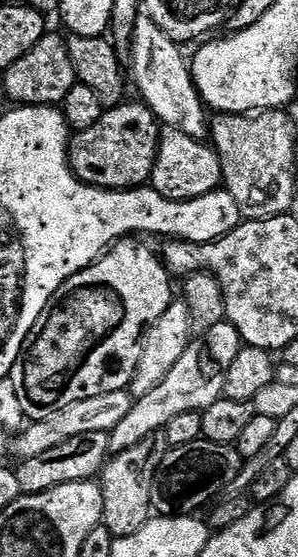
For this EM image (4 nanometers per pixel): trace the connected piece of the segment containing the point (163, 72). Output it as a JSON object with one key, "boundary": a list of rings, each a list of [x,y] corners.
{"boundary":[[[139,16],[134,24],[134,36],[132,38],[132,58],[134,57],[134,73],[132,69],[132,81],[138,84],[138,93],[141,100],[157,115],[159,122],[167,129],[184,131],[184,135],[192,135],[198,141],[206,141],[208,137],[208,110],[202,104],[202,97],[198,88],[194,85],[194,74],[188,57],[182,54],[183,46],[169,37],[156,22],[149,16]]]}

